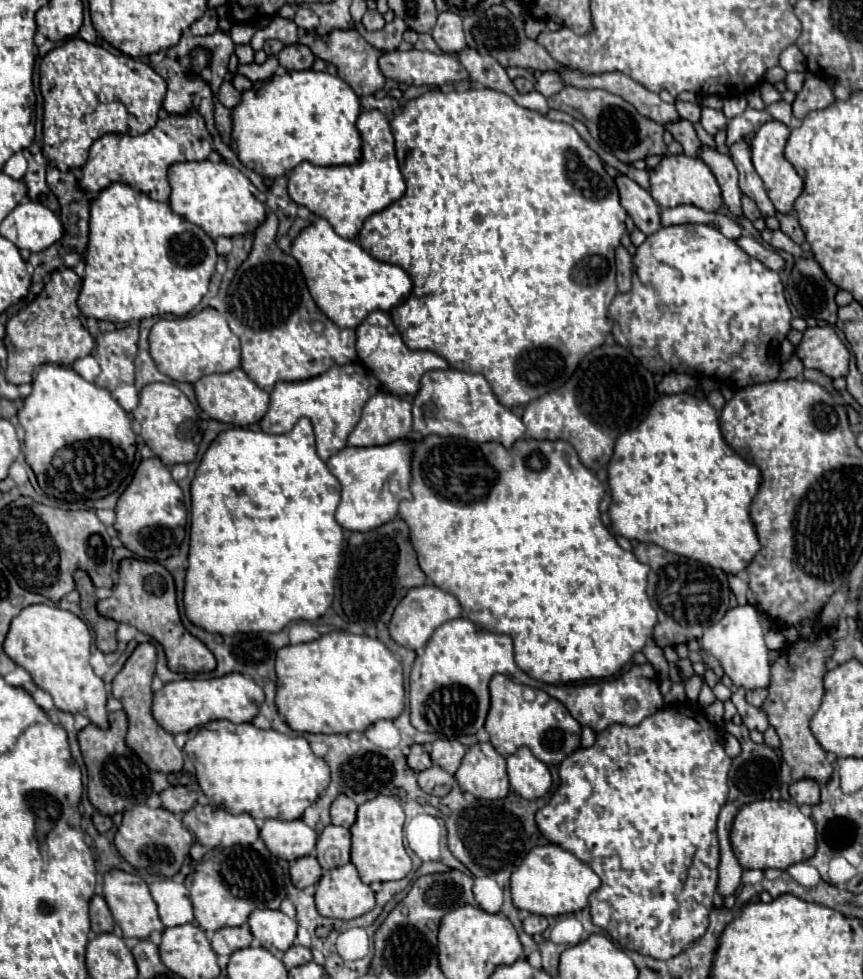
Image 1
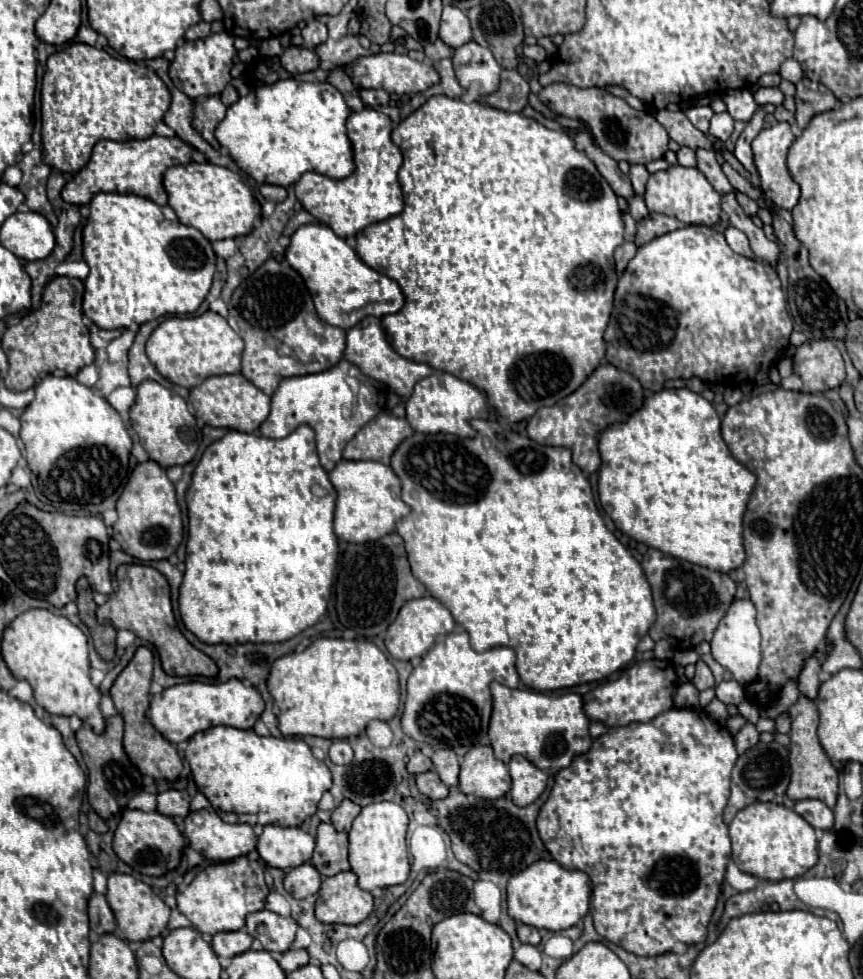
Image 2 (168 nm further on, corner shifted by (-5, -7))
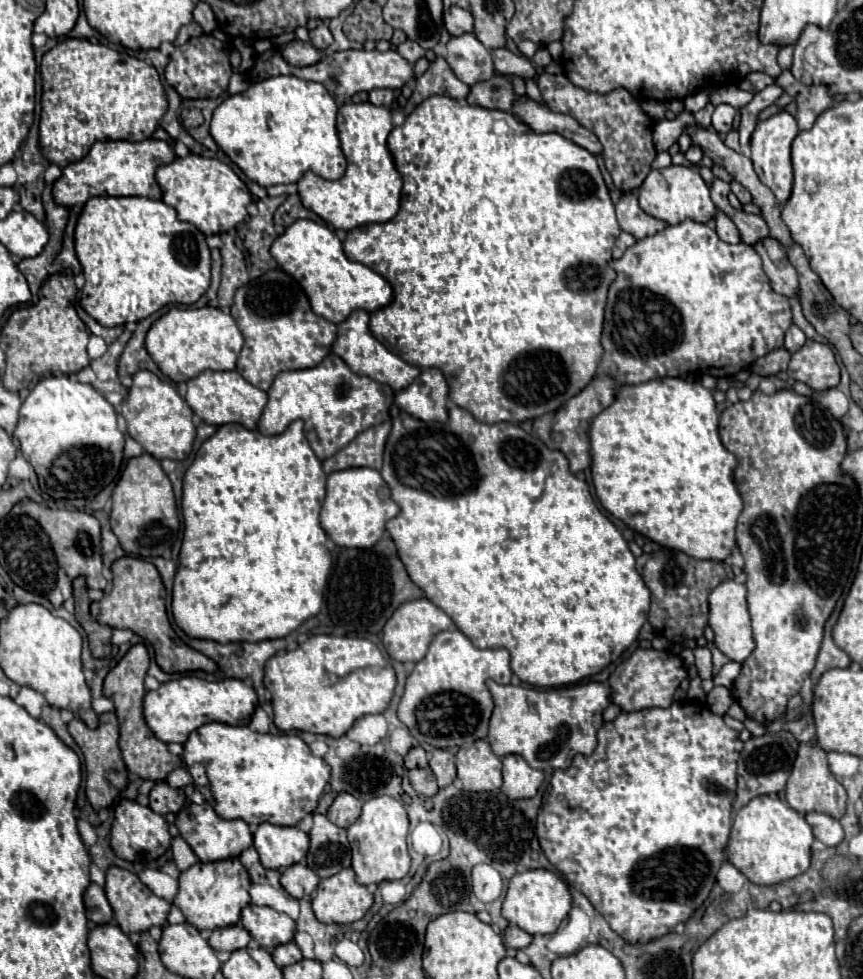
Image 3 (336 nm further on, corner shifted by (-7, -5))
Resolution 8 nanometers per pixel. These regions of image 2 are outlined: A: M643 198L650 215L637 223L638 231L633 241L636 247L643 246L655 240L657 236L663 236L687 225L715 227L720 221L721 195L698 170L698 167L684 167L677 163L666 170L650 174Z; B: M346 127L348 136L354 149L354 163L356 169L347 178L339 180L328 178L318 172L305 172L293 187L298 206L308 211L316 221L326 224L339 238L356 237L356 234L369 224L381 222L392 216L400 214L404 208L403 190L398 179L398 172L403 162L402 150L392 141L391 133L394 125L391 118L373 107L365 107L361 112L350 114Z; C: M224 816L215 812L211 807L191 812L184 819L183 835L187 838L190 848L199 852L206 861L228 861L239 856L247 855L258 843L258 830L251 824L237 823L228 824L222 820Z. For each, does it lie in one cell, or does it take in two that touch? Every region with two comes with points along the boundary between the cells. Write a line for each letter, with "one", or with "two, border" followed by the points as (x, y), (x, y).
A: two, border (650, 212), (655, 211), (672, 215), (687, 224)
B: one
C: one

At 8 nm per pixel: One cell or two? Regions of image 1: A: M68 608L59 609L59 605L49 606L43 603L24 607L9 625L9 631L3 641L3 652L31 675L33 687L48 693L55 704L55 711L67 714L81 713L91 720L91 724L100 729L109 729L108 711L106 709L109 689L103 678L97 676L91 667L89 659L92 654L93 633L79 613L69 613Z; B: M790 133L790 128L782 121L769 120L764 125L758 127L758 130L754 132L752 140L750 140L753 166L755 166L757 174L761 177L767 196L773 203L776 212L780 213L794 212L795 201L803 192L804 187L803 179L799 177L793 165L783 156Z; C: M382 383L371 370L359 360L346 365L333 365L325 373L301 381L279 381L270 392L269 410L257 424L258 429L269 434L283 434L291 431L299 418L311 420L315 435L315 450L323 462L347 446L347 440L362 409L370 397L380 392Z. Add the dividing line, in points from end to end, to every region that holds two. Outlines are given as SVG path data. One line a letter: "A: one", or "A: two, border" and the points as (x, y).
A: one
B: one
C: one

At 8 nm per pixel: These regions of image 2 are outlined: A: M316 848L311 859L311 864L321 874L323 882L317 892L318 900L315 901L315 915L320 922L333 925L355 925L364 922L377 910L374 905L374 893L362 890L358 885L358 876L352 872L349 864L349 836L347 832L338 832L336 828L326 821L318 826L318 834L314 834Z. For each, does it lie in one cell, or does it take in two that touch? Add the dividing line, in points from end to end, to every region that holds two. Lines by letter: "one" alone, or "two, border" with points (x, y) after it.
A: two, border (350, 870), (340, 871), (323, 879)

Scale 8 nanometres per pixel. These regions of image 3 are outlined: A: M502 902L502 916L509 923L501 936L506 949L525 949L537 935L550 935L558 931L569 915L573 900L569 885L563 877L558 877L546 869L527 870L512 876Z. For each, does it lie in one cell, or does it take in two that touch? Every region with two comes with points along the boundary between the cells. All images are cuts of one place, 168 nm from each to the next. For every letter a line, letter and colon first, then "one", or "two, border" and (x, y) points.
A: two, border (509, 923), (517, 925), (533, 936)

